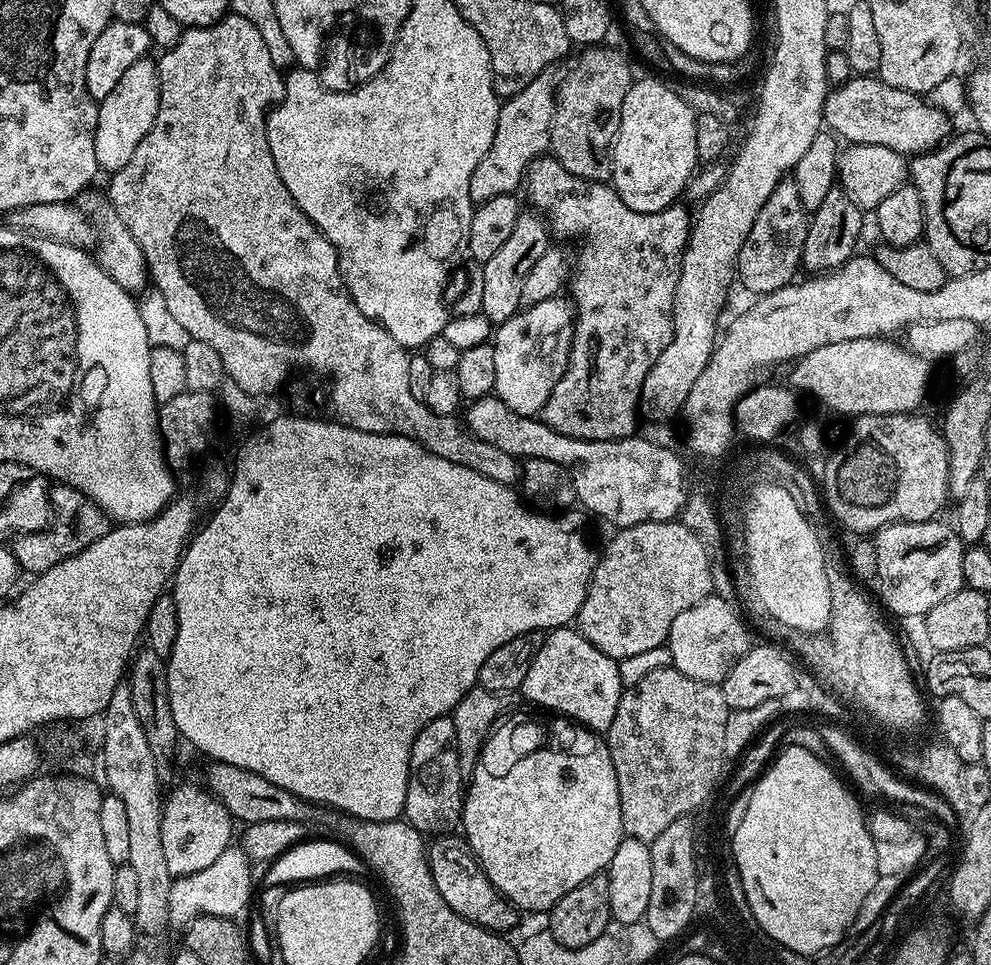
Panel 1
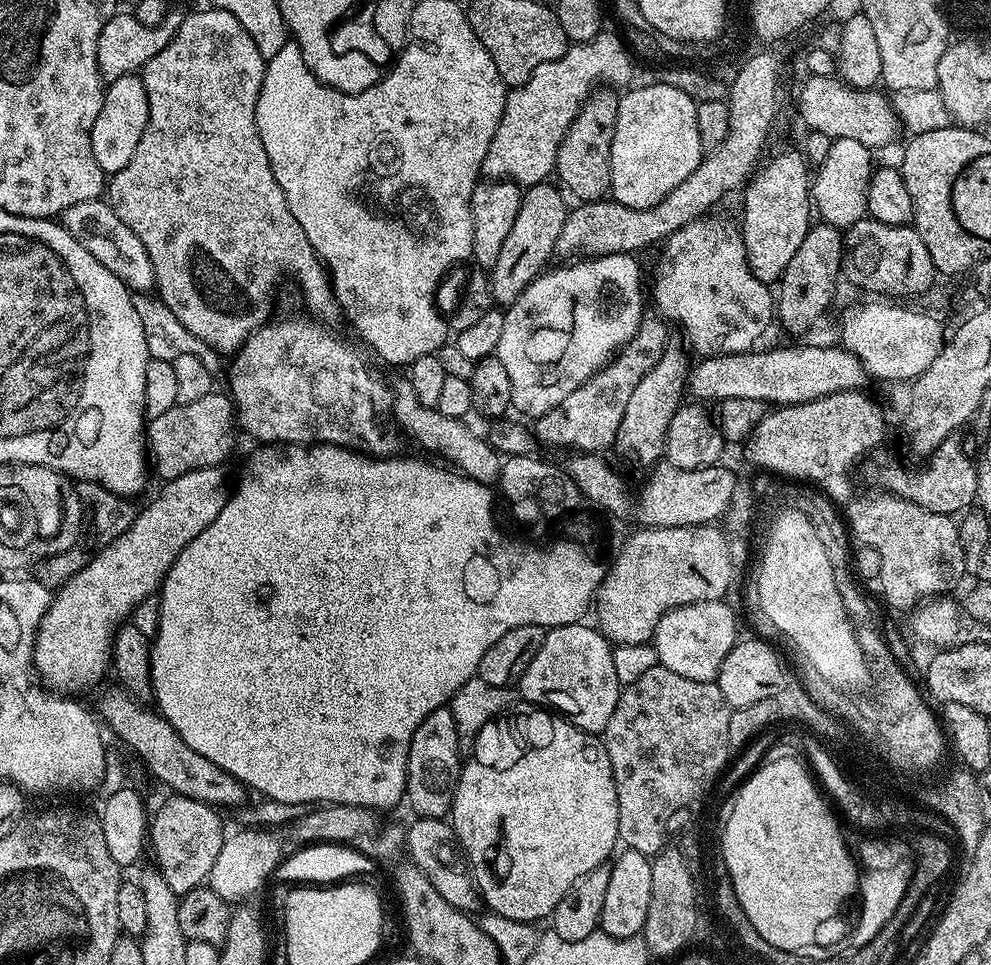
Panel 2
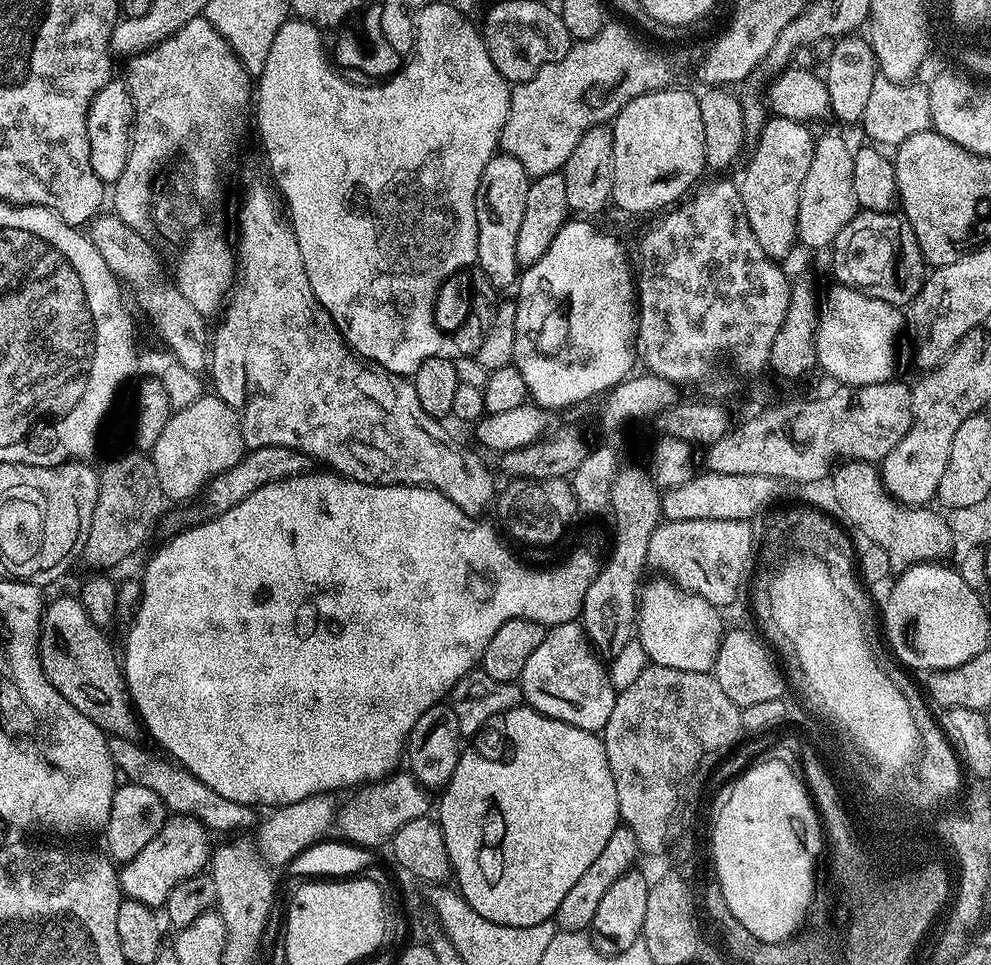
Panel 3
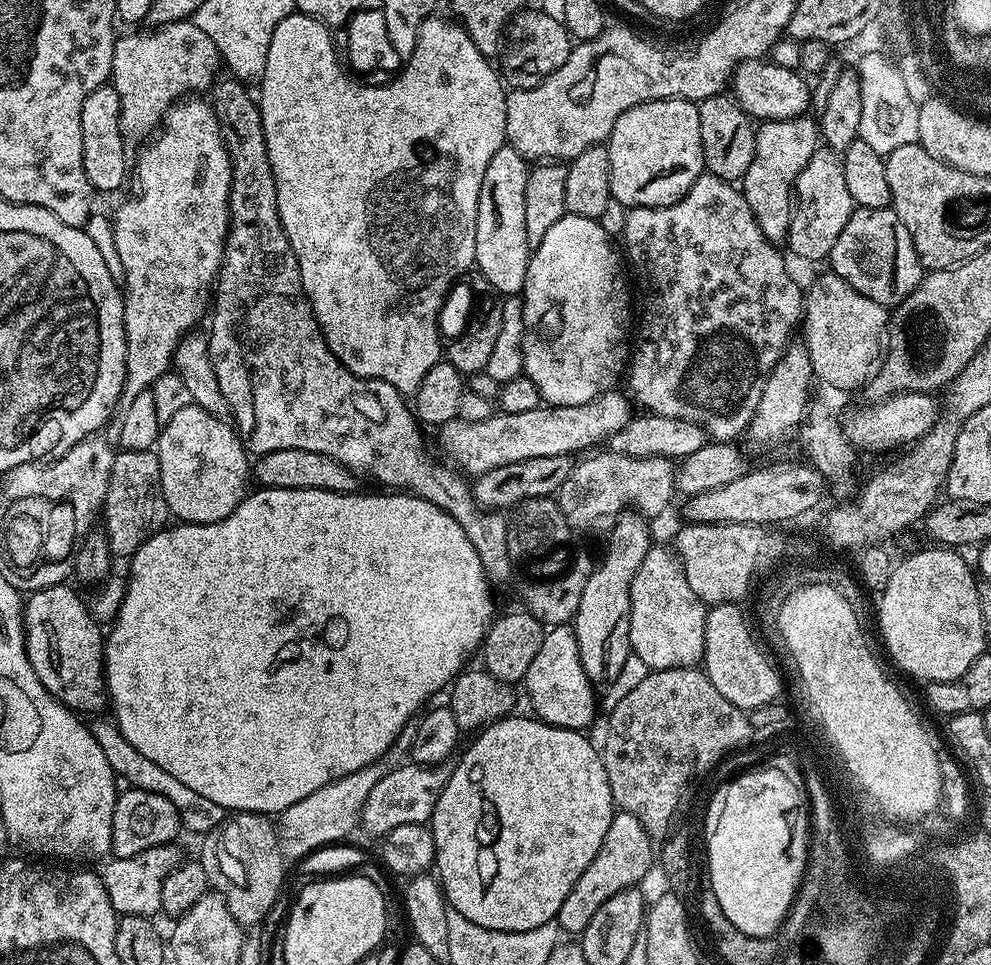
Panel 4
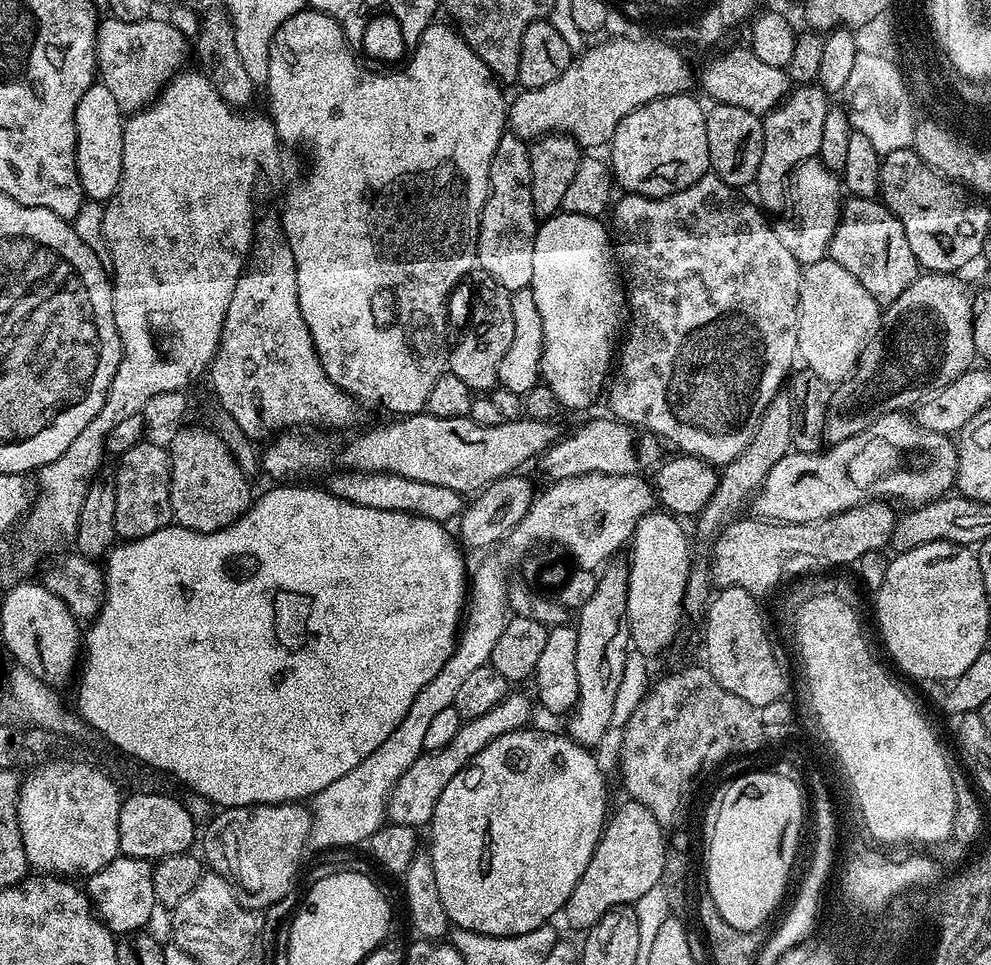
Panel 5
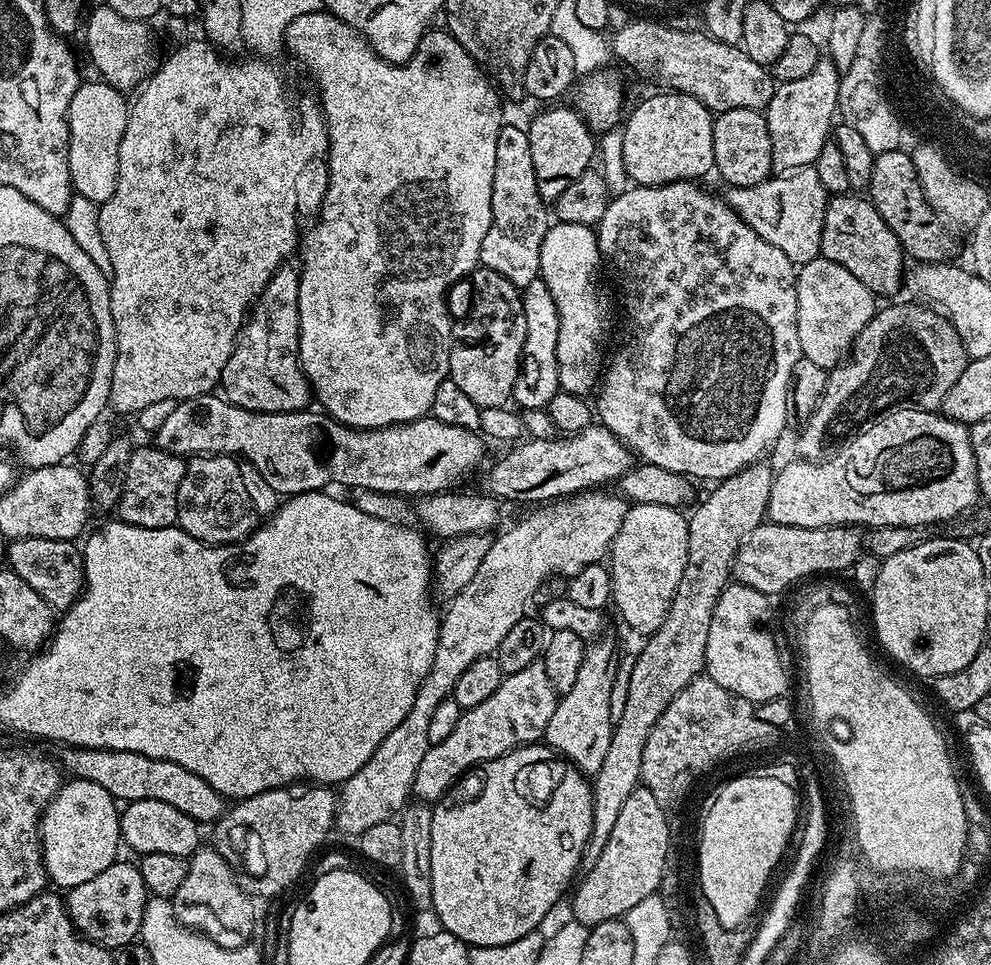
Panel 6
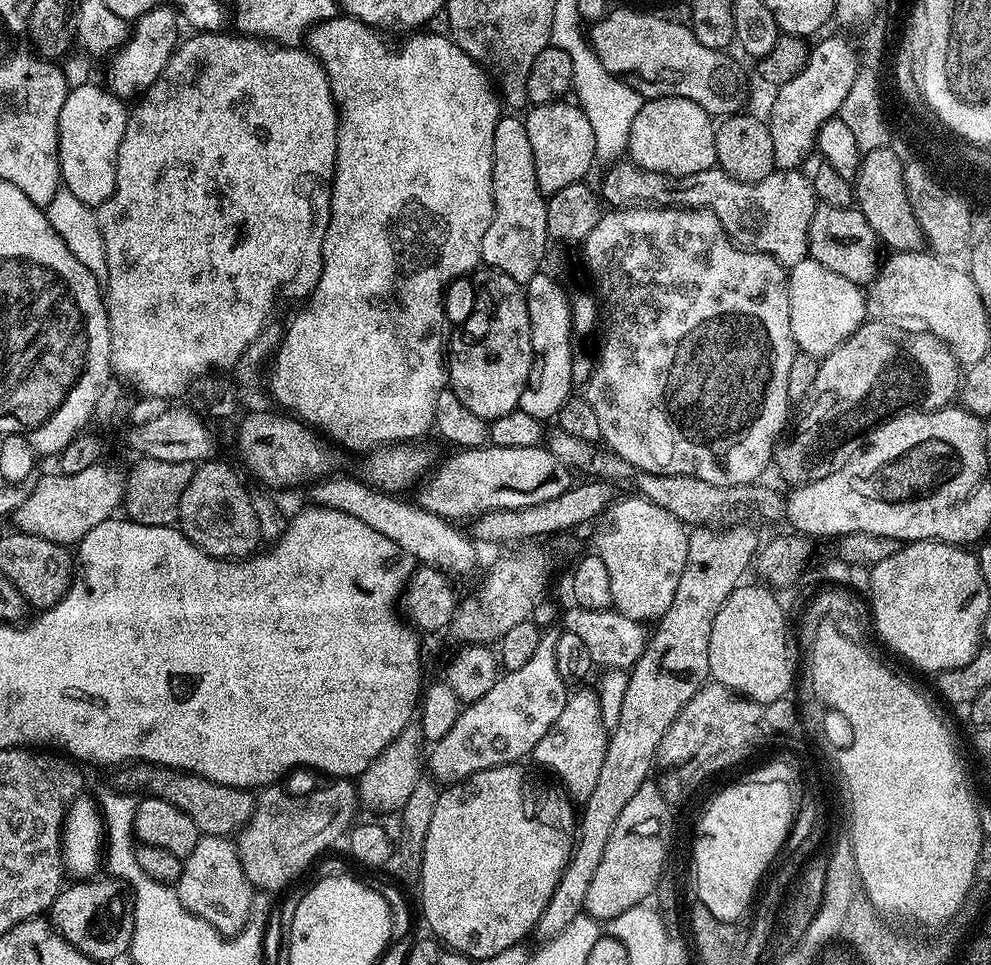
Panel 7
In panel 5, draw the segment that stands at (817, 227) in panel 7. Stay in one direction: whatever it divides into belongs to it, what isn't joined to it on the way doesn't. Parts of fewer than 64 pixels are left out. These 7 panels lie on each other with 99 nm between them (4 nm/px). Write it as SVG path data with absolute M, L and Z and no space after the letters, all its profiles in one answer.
M852 196L843 201L842 215L828 247L828 256L838 262L842 270L854 274L854 278L858 278L858 282L862 282L862 286L870 290L873 298L881 302L897 300L902 290L909 288L918 275L914 250L910 250L910 242L906 242L906 230L902 230L902 222L898 222L896 215L876 198L867 200L861 196Z

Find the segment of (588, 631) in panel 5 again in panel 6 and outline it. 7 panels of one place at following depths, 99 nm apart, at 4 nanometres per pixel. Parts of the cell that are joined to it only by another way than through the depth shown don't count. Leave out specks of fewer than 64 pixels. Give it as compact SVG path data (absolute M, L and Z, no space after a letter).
M603 640L587 645L582 666L578 666L578 679L572 689L557 699L554 718L550 718L542 737L553 753L560 755L561 752L571 767L589 778L602 770L602 761L610 751L614 727L610 698L614 694L618 656L615 656L615 646Z

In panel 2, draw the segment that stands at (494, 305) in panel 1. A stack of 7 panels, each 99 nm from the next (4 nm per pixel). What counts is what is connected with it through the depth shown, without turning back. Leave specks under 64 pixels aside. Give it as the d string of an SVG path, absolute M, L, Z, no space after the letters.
M530 184L523 189L518 218L514 218L514 226L502 246L502 254L498 254L498 262L490 269L492 296L497 300L493 300L497 305L514 303L518 294L522 294L522 290L526 290L526 286L530 286L530 282L534 282L545 271L549 263L547 260L553 259L555 242L570 211L569 205L564 205L565 193L553 184Z

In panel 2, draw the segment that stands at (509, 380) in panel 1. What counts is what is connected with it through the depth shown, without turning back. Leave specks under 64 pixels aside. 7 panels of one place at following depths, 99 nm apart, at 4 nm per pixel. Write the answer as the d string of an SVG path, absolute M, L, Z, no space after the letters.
M626 252L612 253L591 258L576 258L571 262L561 263L561 268L549 267L541 272L534 282L530 282L530 286L526 286L526 290L522 290L522 294L518 294L514 303L507 305L502 322L502 339L498 341L494 355L502 362L502 366L506 366L506 374L510 377L510 394L515 411L525 412L529 418L535 418L554 410L554 406L558 406L558 402L562 402L562 398L566 398L566 394L574 394L574 390L578 390L578 386L585 384L595 372L600 371L624 345L630 342L630 338L636 333L641 320L646 316L646 312L644 312L646 292L645 289L644 292L640 289L640 264L635 260L636 258L635 255Z

